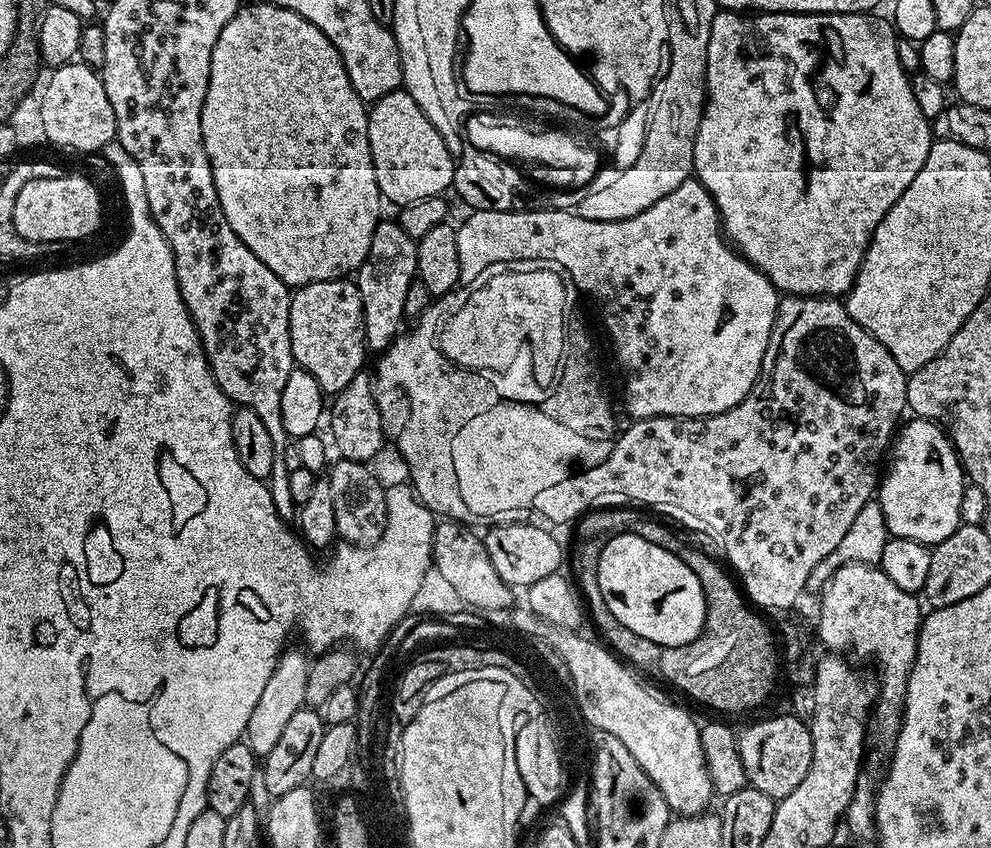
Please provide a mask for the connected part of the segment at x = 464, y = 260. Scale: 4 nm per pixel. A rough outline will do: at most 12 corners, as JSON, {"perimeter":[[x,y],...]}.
{"perimeter":[[698,182],[632,232],[456,228],[461,281],[556,256],[628,364],[632,420],[713,416],[782,296]]}

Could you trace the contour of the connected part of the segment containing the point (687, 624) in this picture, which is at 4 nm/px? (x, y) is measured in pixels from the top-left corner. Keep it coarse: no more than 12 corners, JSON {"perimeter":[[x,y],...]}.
{"perimeter":[[631,530],[606,539],[598,590],[660,648],[694,642],[704,591],[690,566]]}

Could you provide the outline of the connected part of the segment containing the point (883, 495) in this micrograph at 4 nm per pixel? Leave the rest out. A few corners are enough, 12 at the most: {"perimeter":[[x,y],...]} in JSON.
{"perimeter":[[939,424],[895,433],[878,484],[889,537],[961,525],[966,473]]}

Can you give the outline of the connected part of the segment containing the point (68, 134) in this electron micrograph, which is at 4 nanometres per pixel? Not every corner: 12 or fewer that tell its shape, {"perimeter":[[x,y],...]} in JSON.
{"perimeter":[[61,64],[41,100],[47,143],[116,140],[99,71]]}

